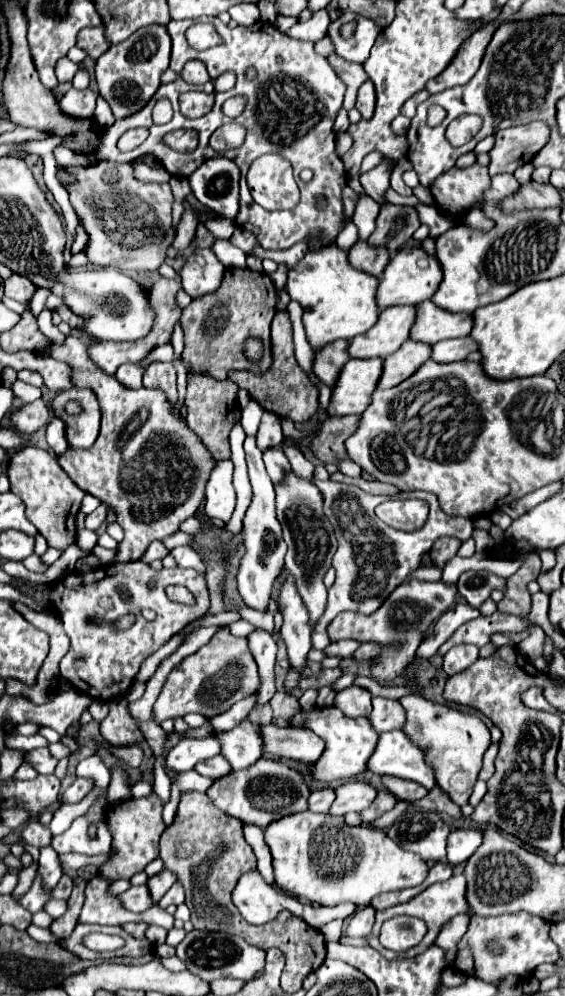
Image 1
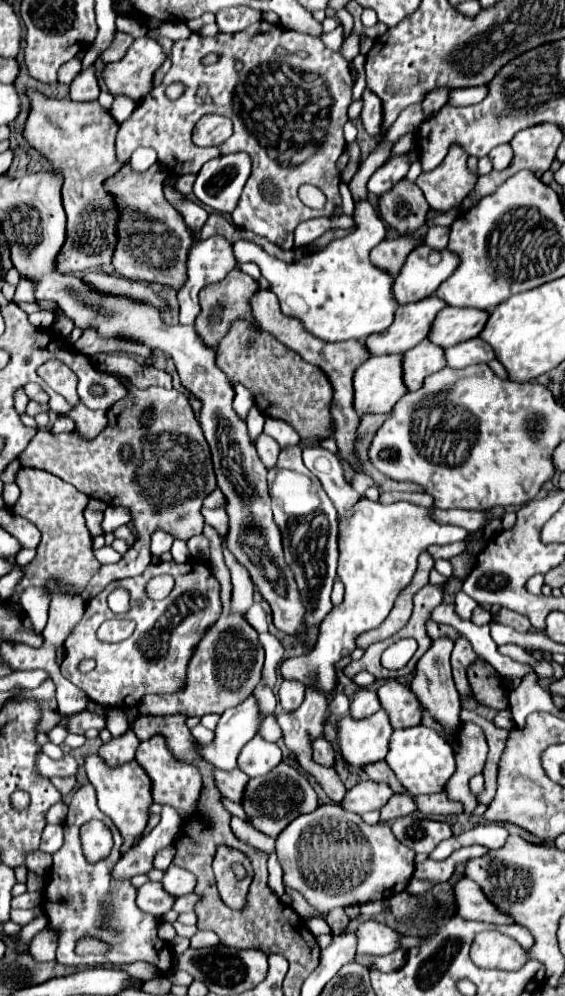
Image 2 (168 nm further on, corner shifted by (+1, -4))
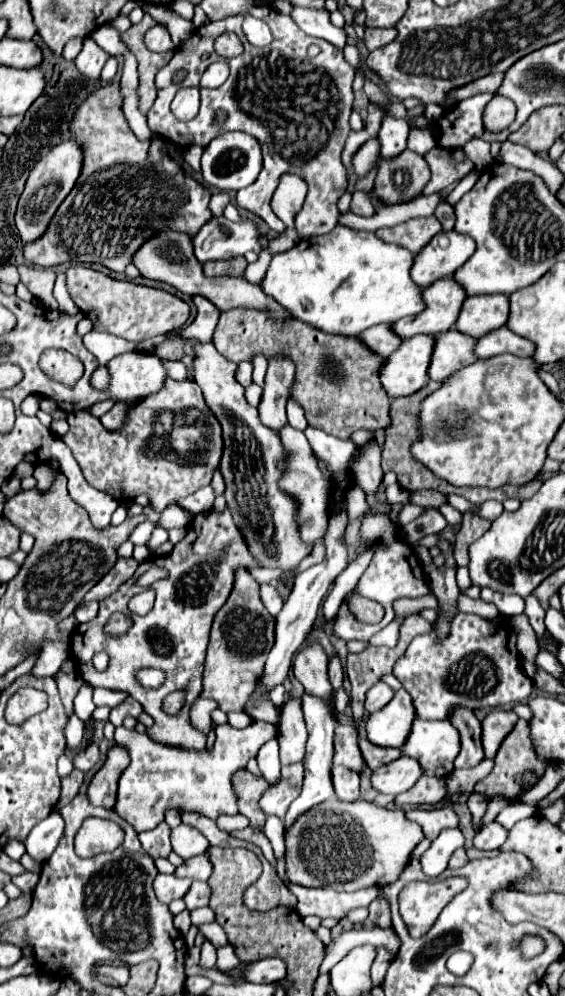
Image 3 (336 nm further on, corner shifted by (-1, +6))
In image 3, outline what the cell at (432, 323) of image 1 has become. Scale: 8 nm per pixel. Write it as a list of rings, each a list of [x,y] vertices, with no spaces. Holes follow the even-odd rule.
[[[504,294],[470,296],[462,304],[454,330],[478,338],[490,330],[504,326],[506,320],[508,320],[508,296]]]

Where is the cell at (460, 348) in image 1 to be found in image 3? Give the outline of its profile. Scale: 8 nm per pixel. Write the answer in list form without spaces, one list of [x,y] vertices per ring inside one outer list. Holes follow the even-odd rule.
[[[504,326],[480,336],[474,344],[474,356],[476,358],[492,358],[492,356],[498,356],[498,354],[530,356],[532,350],[534,348],[524,338],[516,336],[514,332],[510,332]]]

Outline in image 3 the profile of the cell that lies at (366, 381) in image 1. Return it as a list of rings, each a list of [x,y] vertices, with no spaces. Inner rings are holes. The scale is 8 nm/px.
[[[412,336],[382,362],[378,378],[390,398],[408,396],[428,382],[426,368],[432,354],[432,344],[432,336]]]

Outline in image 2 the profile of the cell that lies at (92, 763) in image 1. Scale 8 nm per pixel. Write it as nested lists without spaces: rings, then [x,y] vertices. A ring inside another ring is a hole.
[[[92,784],[80,786],[70,800],[68,816],[64,820],[64,846],[54,854],[54,864],[48,872],[48,882],[44,886],[44,900],[42,908],[48,916],[48,926],[58,932],[58,948],[56,948],[56,960],[64,966],[84,966],[84,964],[96,964],[106,966],[110,964],[130,964],[130,962],[148,962],[152,964],[160,974],[164,970],[170,970],[174,966],[170,944],[158,938],[158,922],[152,914],[146,914],[138,910],[136,906],[136,886],[132,886],[130,878],[118,882],[112,876],[112,868],[116,866],[120,858],[120,844],[122,836],[114,822],[102,814],[102,810],[96,804],[96,794]],[[82,820],[102,820],[114,834],[114,854],[110,854],[106,860],[100,860],[98,864],[88,864],[82,856],[80,848],[80,836],[78,830],[82,826]],[[94,936],[110,946],[106,954],[88,954],[78,956],[74,952],[74,946],[80,938]]]

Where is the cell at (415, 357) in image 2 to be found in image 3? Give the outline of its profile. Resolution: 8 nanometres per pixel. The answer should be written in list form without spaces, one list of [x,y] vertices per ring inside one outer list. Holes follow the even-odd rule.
[[[446,330],[438,334],[428,366],[428,378],[438,382],[444,376],[456,372],[456,368],[462,368],[462,364],[472,364],[476,360],[472,356],[474,342],[476,340],[472,336],[464,336],[456,330]]]

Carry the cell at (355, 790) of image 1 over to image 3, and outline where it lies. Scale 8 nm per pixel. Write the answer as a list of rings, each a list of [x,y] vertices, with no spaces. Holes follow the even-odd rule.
[[[400,756],[392,764],[384,764],[370,774],[370,784],[380,794],[396,796],[414,786],[420,776],[420,764],[408,756]]]

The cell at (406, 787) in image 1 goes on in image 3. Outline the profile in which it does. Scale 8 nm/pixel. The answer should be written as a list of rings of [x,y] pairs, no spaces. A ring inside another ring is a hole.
[[[360,736],[358,742],[360,742],[362,756],[364,756],[364,760],[366,760],[366,764],[368,764],[370,770],[376,770],[378,766],[388,764],[388,762],[392,762],[392,760],[396,760],[396,758],[402,756],[402,752],[400,752],[398,748],[382,748],[382,746],[374,746],[374,744],[368,742],[364,736]]]

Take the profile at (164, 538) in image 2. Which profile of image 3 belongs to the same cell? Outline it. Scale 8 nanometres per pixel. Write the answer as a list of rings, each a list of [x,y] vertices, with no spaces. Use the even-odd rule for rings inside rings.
[[[174,506],[170,510],[164,510],[160,514],[160,528],[164,530],[172,530],[172,528],[184,528],[184,520],[188,520],[188,510],[180,508],[180,506]]]

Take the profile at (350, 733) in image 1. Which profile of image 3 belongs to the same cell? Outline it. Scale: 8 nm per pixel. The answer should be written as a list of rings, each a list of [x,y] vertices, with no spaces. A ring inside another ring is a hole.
[[[400,688],[382,710],[366,718],[366,738],[376,746],[402,748],[412,720],[412,698],[404,692],[404,688]]]

